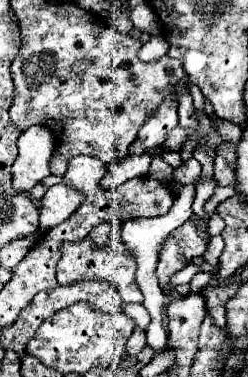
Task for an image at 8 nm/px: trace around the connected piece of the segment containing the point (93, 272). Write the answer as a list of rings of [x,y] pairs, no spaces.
[[[116,225],[114,233],[112,233],[112,241],[104,247],[94,247],[88,237],[78,243],[64,243],[62,245],[62,259],[56,269],[58,283],[70,285],[70,283],[80,283],[80,281],[96,277],[96,279],[104,279],[104,281],[110,281],[112,285],[116,285],[123,303],[142,303],[144,299],[142,291],[140,291],[136,277],[134,277],[136,263],[134,263],[134,259],[128,257],[128,251],[126,251],[120,235],[122,235],[122,227]]]

